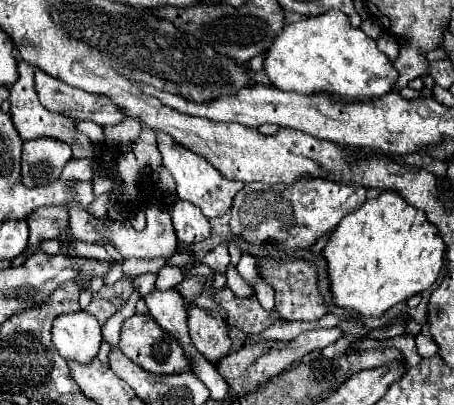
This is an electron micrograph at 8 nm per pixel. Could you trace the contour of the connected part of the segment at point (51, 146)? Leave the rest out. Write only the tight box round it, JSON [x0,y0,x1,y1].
[21,138,71,186]

